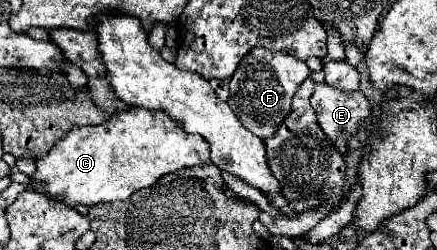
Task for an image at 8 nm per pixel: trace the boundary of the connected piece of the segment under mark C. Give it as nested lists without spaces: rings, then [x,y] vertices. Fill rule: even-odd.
[[[130,107],[126,111],[112,115],[108,121],[100,125],[72,129],[64,139],[60,139],[50,149],[46,157],[38,159],[34,179],[46,183],[46,193],[50,199],[60,199],[66,205],[94,205],[102,201],[104,203],[124,201],[134,191],[154,185],[162,175],[174,173],[176,169],[206,163],[210,163],[210,157],[208,157],[208,141],[204,141],[204,137],[184,133],[184,129],[180,129],[180,125],[176,125],[176,121],[168,117],[168,113]]]

